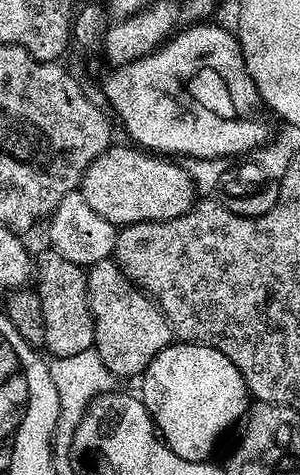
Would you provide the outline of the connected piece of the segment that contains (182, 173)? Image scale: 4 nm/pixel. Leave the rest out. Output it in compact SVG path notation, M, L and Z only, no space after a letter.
M128 144L117 145L100 153L81 175L81 184L79 191L83 195L83 199L87 199L87 203L91 203L92 209L99 215L103 215L103 219L107 219L113 225L124 227L131 223L143 223L144 221L166 221L167 219L175 219L179 215L183 215L195 204L195 186L191 178L189 178L188 168L176 165L176 160L166 159L164 156L158 155L152 151L142 151L137 147L130 147Z

